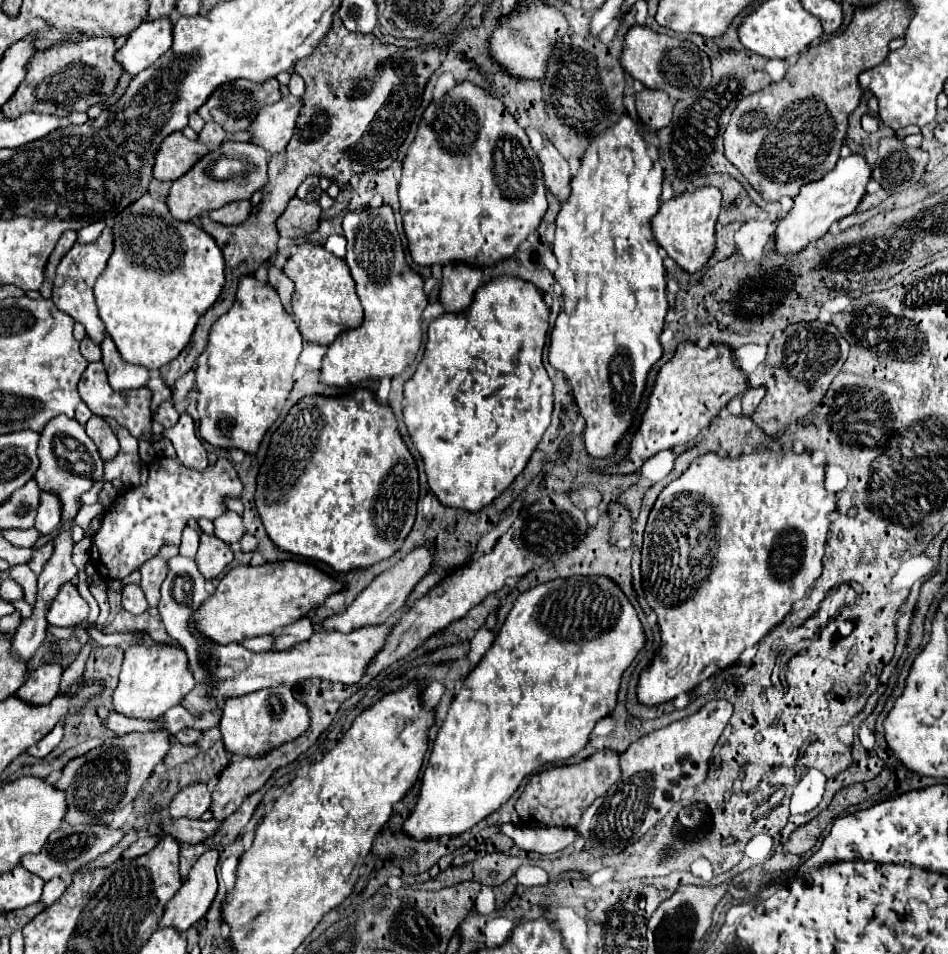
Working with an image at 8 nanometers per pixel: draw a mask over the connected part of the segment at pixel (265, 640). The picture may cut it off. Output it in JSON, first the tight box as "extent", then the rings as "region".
{"extent":[242,635,274,653],"region":[[[264,635],[264,637],[252,637],[242,641],[242,645],[248,651],[256,651],[256,653],[266,653],[266,651],[274,651],[272,649],[272,635]]]}

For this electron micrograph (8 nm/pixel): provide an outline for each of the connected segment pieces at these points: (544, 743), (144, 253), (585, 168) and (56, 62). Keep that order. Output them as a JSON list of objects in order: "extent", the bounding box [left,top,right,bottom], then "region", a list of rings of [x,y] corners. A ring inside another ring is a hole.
[{"extent":[402,577,644,839],"region":[[[610,577],[554,579],[522,593],[492,647],[456,693],[424,769],[418,803],[402,829],[414,839],[462,835],[506,803],[526,775],[584,749],[594,725],[616,707],[622,675],[644,645],[638,613]]]},{"extent":[94,193,224,369],"region":[[[144,193],[138,201],[128,205],[112,219],[114,253],[108,267],[94,285],[94,297],[100,311],[100,319],[106,325],[108,335],[116,343],[124,361],[132,365],[144,365],[146,369],[160,369],[178,357],[188,345],[198,319],[218,299],[224,287],[224,259],[216,241],[192,221],[176,221],[162,199],[154,199]]]},{"extent":[548,113,668,457],"region":[[[622,113],[610,129],[598,133],[588,145],[580,169],[570,181],[570,197],[560,205],[556,217],[554,255],[558,269],[554,277],[562,287],[564,307],[550,333],[548,361],[564,373],[574,389],[574,401],[586,419],[586,451],[592,457],[610,457],[614,453],[616,441],[624,435],[638,409],[648,371],[662,357],[658,335],[668,311],[666,269],[650,229],[650,219],[660,207],[662,181],[664,169],[658,161],[658,149],[644,139],[640,121]]]},{"extent":[2,37,120,119],"region":[[[84,37],[78,41],[64,41],[46,51],[38,51],[28,63],[28,75],[20,83],[12,99],[2,107],[2,113],[10,119],[22,113],[48,113],[56,117],[68,117],[74,111],[88,111],[96,103],[106,103],[114,93],[120,75],[120,63],[114,59],[120,49],[116,37]]]}]

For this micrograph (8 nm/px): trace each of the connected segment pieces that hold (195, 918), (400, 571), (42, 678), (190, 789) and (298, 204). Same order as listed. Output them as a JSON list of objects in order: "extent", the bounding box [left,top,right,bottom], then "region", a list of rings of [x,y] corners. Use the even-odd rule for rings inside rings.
[{"extent":[160,849,218,933],"region":[[[210,849],[198,857],[180,891],[168,901],[166,911],[160,919],[160,927],[174,927],[184,933],[208,913],[218,889],[214,871],[216,863],[216,849]]]},{"extent":[322,545,432,633],"region":[[[418,545],[418,549],[412,549],[402,561],[398,561],[392,569],[384,571],[382,575],[378,575],[360,595],[358,599],[340,615],[332,615],[330,619],[326,619],[322,623],[322,627],[326,631],[342,631],[342,633],[350,633],[352,629],[364,627],[364,625],[382,625],[394,611],[398,611],[408,595],[412,593],[412,589],[416,587],[416,583],[430,573],[432,569],[432,545]]]},{"extent":[16,661,64,705],"region":[[[56,661],[42,663],[28,673],[24,685],[16,691],[16,695],[32,705],[46,705],[58,695],[62,673],[64,669]]]},{"extent":[168,783,212,819],"region":[[[198,783],[198,785],[188,785],[180,789],[170,805],[168,811],[172,817],[190,817],[190,819],[200,819],[204,811],[208,811],[212,805],[212,789],[210,785]]]},{"extent":[276,197,322,237],"region":[[[294,197],[288,203],[282,217],[276,221],[278,233],[282,237],[306,237],[318,229],[320,213],[322,209],[318,201],[308,203],[308,201],[300,201],[298,197]]]}]

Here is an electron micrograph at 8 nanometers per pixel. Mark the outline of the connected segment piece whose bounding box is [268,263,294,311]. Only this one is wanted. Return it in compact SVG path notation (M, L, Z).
M268 263L268 283L276 289L276 293L282 299L282 305L286 307L286 311L290 311L290 297L294 291L294 283L272 263Z

